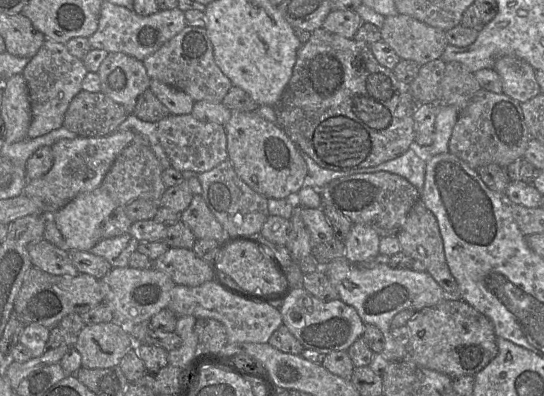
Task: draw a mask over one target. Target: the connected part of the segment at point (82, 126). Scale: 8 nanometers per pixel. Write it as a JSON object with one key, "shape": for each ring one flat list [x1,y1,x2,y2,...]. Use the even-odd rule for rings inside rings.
{"shape":[[81,90,70,102,63,127,79,137,103,137,117,131,129,113,100,92]]}

